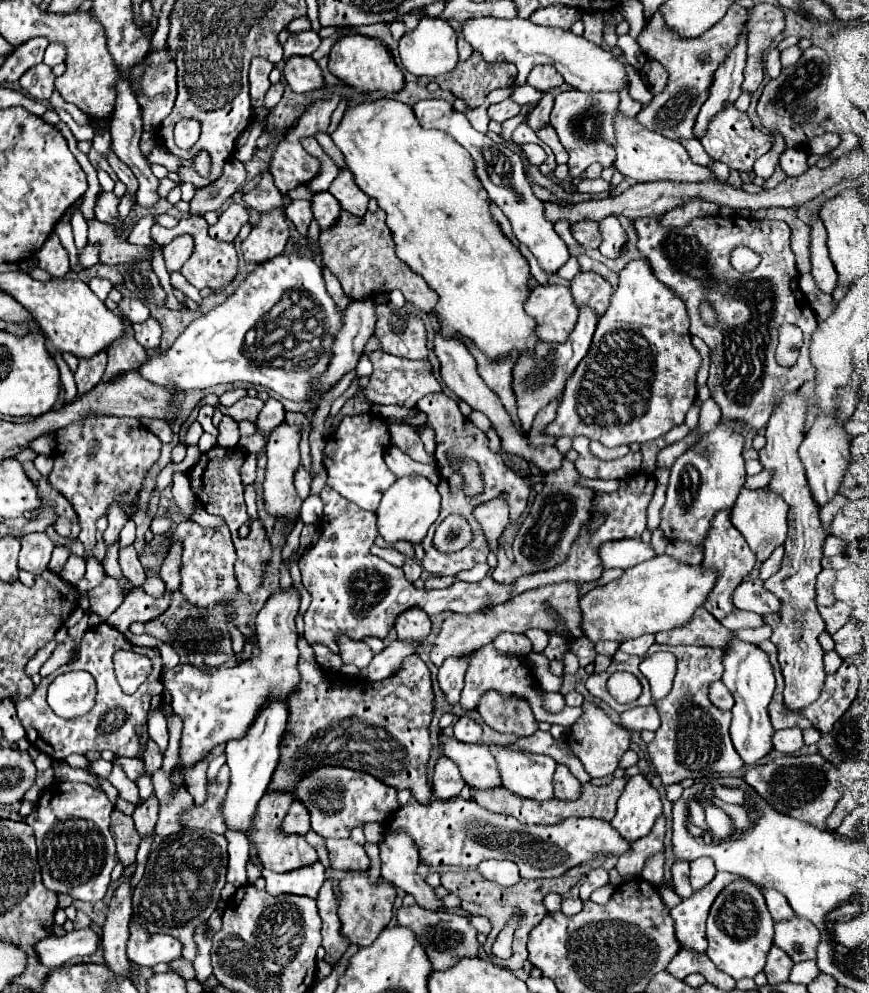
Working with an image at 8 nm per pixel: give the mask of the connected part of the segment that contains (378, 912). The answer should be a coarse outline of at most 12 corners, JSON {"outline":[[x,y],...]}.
{"outline":[[367,872],[341,882],[341,932],[369,946],[393,916],[395,888]]}

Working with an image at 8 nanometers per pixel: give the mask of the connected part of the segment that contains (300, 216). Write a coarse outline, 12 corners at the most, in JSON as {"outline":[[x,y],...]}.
{"outline":[[291,200],[287,218],[299,234],[307,236],[311,222],[309,200]]}

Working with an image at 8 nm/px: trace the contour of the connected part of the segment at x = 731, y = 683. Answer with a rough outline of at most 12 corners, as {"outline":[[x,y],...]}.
{"outline":[[737,638],[723,650],[735,698],[731,738],[745,764],[771,748],[775,690],[767,654]]}

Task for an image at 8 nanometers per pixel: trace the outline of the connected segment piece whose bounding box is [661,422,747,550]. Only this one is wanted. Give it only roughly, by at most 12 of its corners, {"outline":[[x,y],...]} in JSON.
{"outline":[[721,422],[675,460],[661,530],[703,550],[747,474]]}

